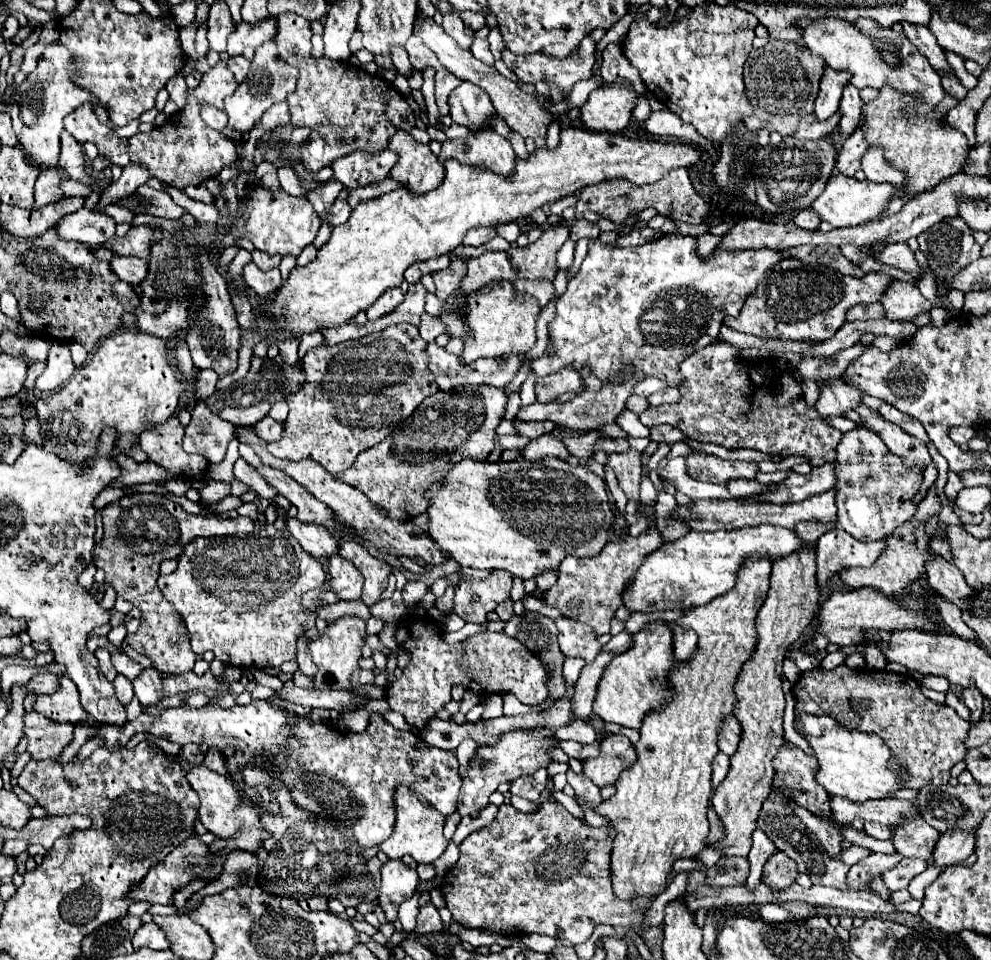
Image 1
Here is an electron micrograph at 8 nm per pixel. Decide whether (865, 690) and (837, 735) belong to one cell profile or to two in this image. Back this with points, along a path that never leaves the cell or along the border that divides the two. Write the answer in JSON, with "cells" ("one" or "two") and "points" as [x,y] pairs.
{"cells":"two","points":[[805,713],[815,716],[829,715],[838,721],[840,725],[850,729],[865,730],[866,733],[878,734],[882,739]]}

